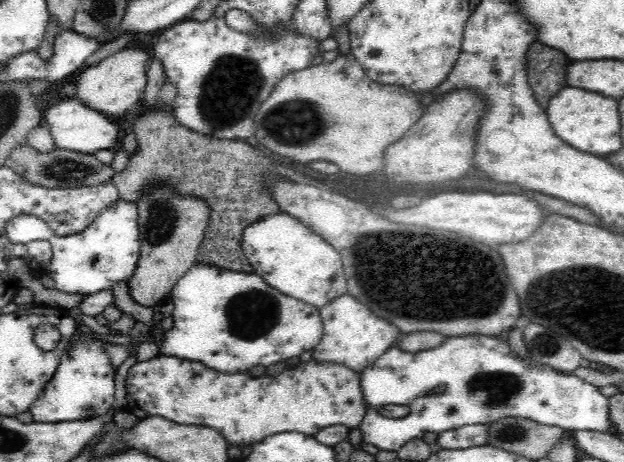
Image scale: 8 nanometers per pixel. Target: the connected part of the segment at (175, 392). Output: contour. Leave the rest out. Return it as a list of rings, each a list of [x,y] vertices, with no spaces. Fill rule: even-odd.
[[[156,357],[148,361],[138,361],[126,379],[128,405],[126,409],[134,413],[140,421],[146,417],[164,417],[178,425],[208,425],[218,429],[224,439],[234,445],[250,445],[258,443],[264,437],[272,437],[274,433],[304,433],[314,437],[322,429],[332,425],[346,425],[348,429],[358,429],[368,413],[368,405],[364,401],[364,393],[360,387],[360,373],[348,369],[338,363],[318,363],[308,361],[300,363],[292,371],[284,371],[278,377],[248,377],[242,373],[224,375],[216,373],[208,365],[200,361],[186,361],[176,357]]]

